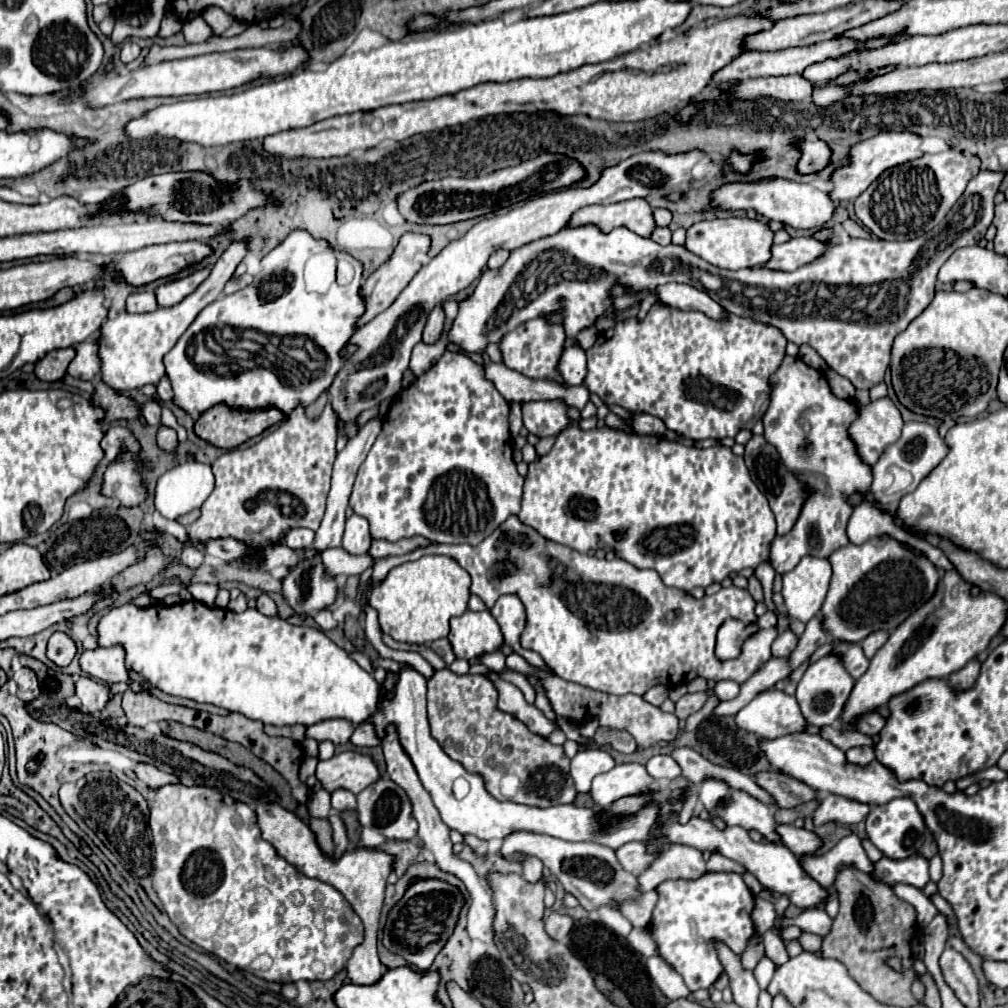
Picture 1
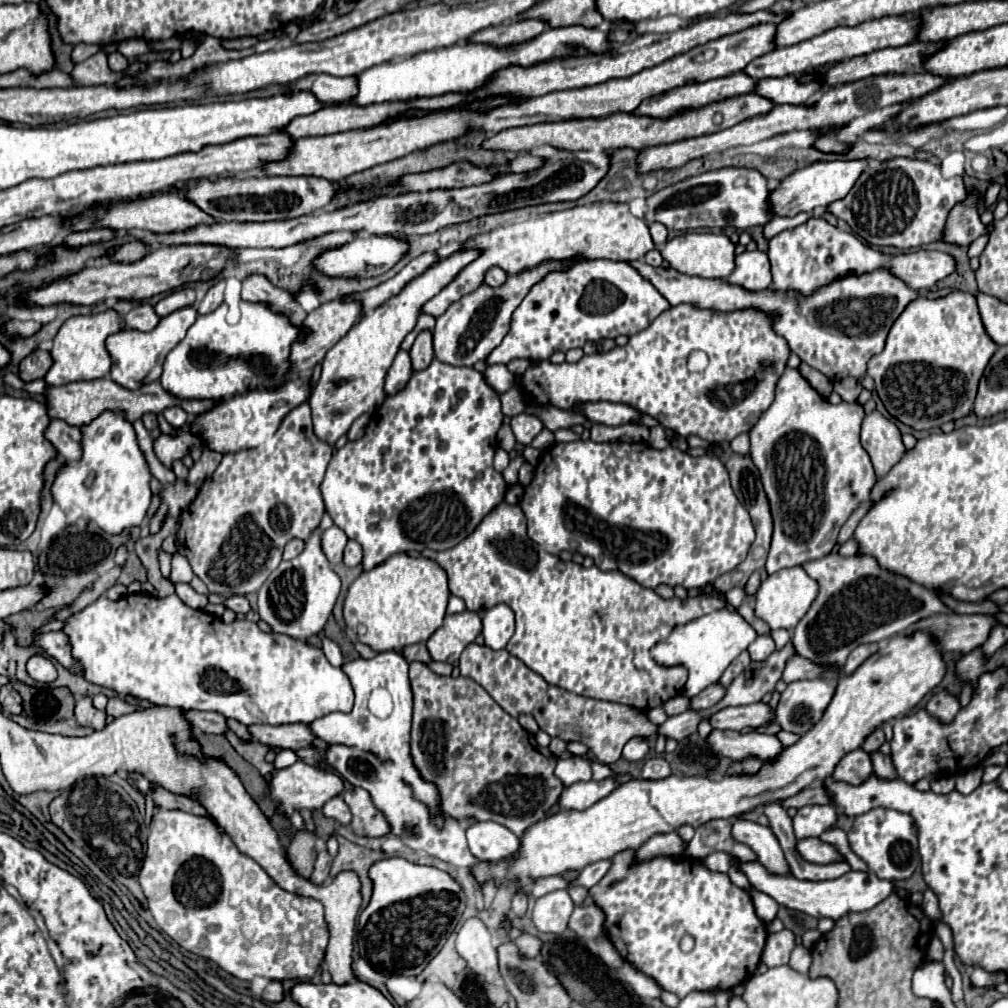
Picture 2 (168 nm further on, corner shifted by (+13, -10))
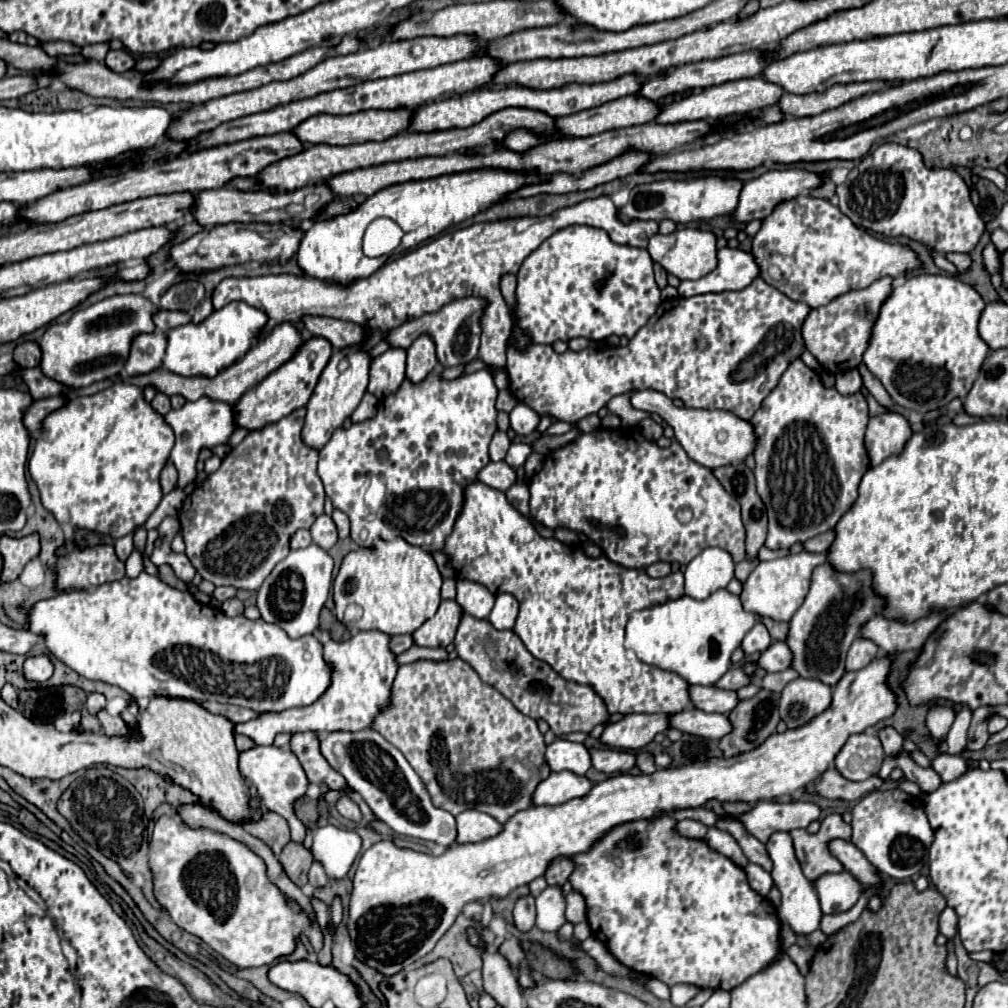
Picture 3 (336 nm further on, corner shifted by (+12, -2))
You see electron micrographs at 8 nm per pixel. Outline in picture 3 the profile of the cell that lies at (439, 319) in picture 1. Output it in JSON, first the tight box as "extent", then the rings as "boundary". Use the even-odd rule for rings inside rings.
{"extent":[407,334,435,382],"boundary":[[[421,334],[409,348],[407,348],[407,378],[411,382],[421,382],[435,366],[435,342],[429,334]]]}

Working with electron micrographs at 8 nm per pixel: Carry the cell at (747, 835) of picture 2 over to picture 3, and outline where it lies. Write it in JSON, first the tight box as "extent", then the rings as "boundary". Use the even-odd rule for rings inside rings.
{"extent":[767,832,823,934],"boundary":[[[773,832],[771,840],[767,840],[767,852],[769,858],[773,862],[773,870],[771,870],[771,878],[775,882],[775,886],[781,892],[781,906],[779,906],[779,918],[783,922],[787,922],[795,934],[811,934],[813,930],[819,928],[819,920],[823,916],[821,908],[819,908],[819,898],[817,892],[813,888],[813,884],[803,876],[799,860],[795,858],[795,850],[793,850],[793,842],[791,836],[787,832]]]}

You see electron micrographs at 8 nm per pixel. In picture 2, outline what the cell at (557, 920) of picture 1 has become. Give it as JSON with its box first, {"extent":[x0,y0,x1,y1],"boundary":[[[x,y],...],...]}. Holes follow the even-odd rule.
{"extent":[514,934,542,958],"boundary":[[[522,934],[514,940],[514,944],[518,946],[518,952],[524,956],[524,958],[536,958],[540,954],[540,948],[542,948],[542,942],[530,934]]]}

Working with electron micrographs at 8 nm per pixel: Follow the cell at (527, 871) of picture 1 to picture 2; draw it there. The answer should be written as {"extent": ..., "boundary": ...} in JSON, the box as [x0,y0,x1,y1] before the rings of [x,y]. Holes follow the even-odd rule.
{"extent":[512,892,528,918],"boundary":[[[518,892],[514,898],[512,898],[512,914],[522,918],[526,914],[526,908],[528,908],[528,902],[526,902],[526,896],[522,892]]]}

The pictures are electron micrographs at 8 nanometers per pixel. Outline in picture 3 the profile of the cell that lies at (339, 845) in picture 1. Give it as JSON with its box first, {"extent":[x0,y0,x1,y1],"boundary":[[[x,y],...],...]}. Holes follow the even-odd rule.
{"extent":[309,862,327,888],"boundary":[[[313,862],[311,870],[309,870],[309,884],[311,884],[313,888],[317,888],[317,886],[325,886],[325,884],[327,884],[327,874],[323,872],[323,864]]]}

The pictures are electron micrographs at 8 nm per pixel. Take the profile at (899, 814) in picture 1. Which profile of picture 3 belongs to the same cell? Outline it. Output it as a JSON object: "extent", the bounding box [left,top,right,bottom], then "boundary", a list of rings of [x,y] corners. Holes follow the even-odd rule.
{"extent":[851,790,933,880],"boundary":[[[875,790],[861,798],[851,810],[851,842],[865,854],[865,858],[883,874],[905,880],[913,878],[927,864],[929,846],[933,842],[933,830],[927,822],[919,798],[901,790]]]}

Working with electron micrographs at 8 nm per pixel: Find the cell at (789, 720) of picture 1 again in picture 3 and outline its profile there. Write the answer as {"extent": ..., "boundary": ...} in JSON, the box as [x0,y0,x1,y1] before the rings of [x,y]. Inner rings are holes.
{"extent":[689,686,739,714],"boundary":[[[689,686],[691,702],[695,708],[703,712],[719,712],[719,714],[729,714],[735,704],[739,704],[737,692],[733,690],[719,690],[715,686]]]}

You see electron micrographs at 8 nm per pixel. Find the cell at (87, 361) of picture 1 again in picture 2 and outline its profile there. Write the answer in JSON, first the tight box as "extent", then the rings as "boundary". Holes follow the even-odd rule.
{"extent":[44,310,124,386],"boundary":[[[116,310],[68,318],[62,324],[62,328],[58,330],[58,334],[54,336],[54,346],[50,350],[54,364],[48,370],[48,374],[44,376],[46,384],[62,386],[62,384],[78,382],[78,380],[96,380],[96,378],[108,376],[112,360],[110,360],[110,354],[108,354],[104,342],[110,334],[116,334],[120,330],[124,330],[124,324],[122,324],[122,316]]]}

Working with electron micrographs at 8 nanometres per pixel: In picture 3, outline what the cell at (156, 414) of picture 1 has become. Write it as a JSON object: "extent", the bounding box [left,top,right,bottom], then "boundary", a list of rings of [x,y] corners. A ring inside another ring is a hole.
{"extent":[151,392,171,416],"boundary":[[[157,392],[157,394],[155,394],[155,398],[153,398],[151,406],[153,406],[153,408],[155,408],[155,412],[159,412],[161,416],[165,416],[165,414],[171,410],[169,398],[167,398],[165,394],[161,394],[161,392]]]}

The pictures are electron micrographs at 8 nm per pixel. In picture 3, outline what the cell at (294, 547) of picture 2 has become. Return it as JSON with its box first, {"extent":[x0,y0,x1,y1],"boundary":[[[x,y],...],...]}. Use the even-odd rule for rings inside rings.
{"extent":[291,530,311,548],"boundary":[[[297,530],[291,538],[291,548],[305,548],[311,544],[311,534],[309,530]]]}

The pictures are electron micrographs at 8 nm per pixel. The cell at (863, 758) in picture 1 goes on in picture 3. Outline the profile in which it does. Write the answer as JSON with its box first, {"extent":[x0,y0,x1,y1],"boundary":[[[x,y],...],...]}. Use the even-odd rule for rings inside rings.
{"extent":[835,732,885,780],"boundary":[[[871,732],[853,734],[835,758],[835,766],[847,780],[867,780],[877,774],[885,754],[879,738]]]}

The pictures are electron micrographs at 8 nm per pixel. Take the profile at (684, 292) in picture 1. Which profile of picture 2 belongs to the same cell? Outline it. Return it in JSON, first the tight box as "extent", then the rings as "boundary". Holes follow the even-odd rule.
{"extent":[484,256,670,366],"boundary":[[[570,256],[568,262],[570,262],[570,268],[548,272],[540,282],[536,282],[530,288],[530,292],[524,296],[524,300],[512,314],[508,334],[484,360],[486,366],[508,364],[510,360],[516,360],[516,358],[544,360],[544,358],[550,358],[556,350],[568,352],[570,348],[582,348],[586,342],[616,338],[620,334],[632,336],[648,328],[656,316],[660,316],[666,308],[670,308],[670,304],[662,300],[662,294],[650,284],[650,280],[646,280],[630,262],[584,258],[584,256]]]}

